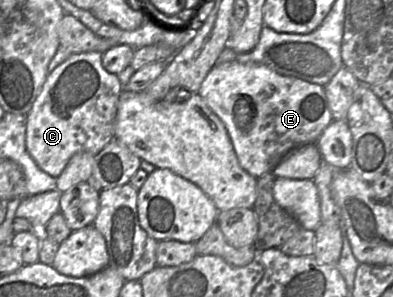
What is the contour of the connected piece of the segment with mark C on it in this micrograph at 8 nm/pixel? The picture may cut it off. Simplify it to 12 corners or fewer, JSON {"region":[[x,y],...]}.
{"region":[[97,51],[48,73],[26,149],[54,178],[115,139],[124,88]]}

